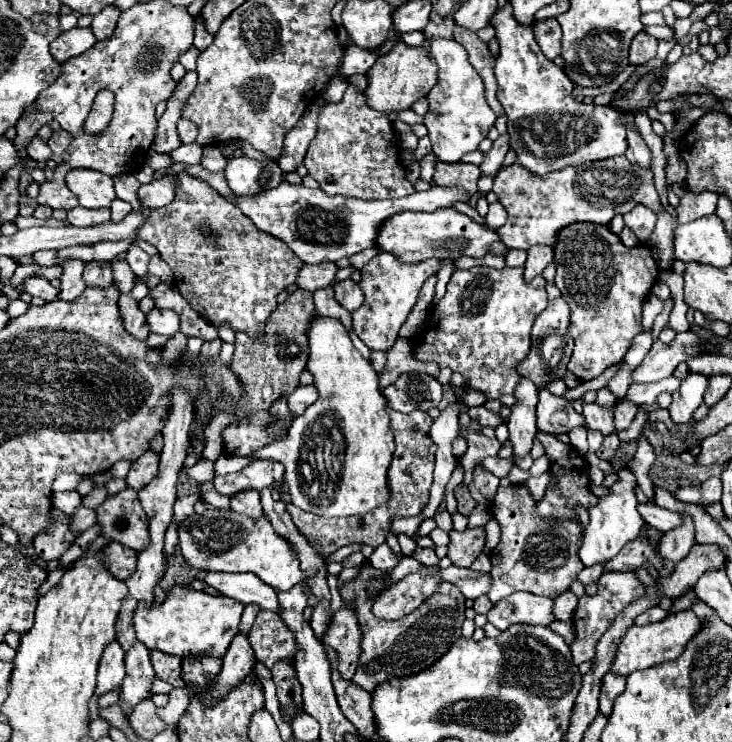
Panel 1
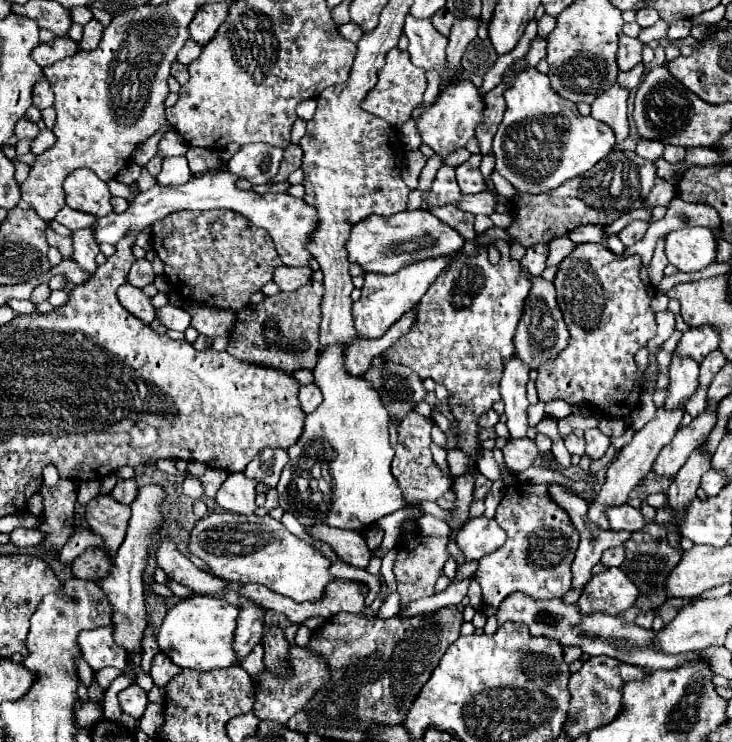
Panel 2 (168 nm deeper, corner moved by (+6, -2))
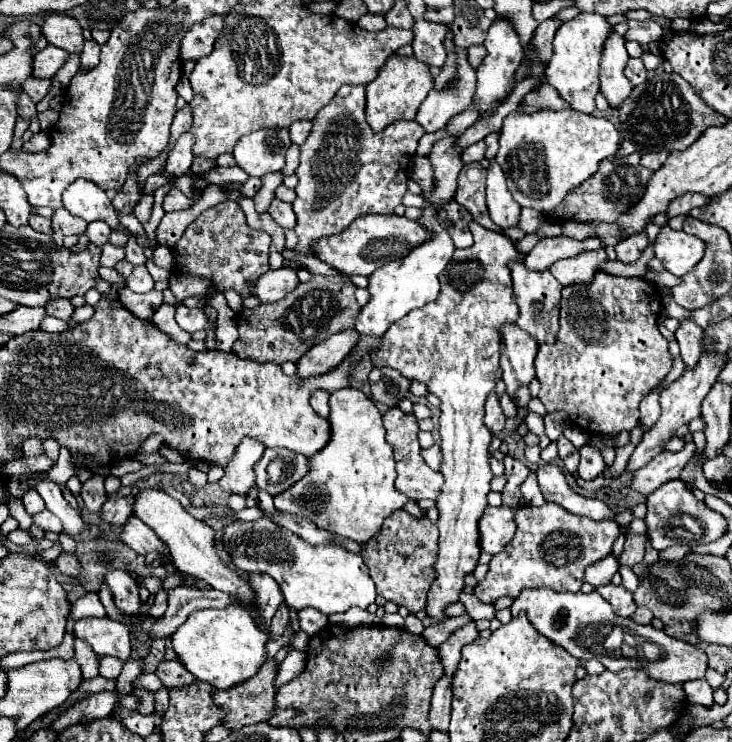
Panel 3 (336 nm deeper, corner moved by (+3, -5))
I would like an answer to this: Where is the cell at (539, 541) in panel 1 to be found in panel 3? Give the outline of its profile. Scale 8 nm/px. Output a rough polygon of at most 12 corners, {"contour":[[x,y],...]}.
{"contour":[[558,503],[516,509],[516,535],[474,587],[484,603],[578,593],[620,527]]}

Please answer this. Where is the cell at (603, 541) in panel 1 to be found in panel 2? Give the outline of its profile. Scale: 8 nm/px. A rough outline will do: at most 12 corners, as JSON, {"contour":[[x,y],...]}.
{"contour":[[657,408],[607,470],[589,518],[609,530],[603,508],[629,500],[673,440],[685,414]]}

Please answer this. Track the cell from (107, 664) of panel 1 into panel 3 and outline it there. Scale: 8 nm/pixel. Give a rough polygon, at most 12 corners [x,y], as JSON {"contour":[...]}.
{"contour":[[108,617],[80,619],[74,635],[98,657],[130,659],[130,631]]}

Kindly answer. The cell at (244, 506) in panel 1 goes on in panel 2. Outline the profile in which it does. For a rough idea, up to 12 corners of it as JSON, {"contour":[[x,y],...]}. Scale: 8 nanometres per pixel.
{"contour":[[229,474],[215,500],[235,514],[255,512],[257,480]]}

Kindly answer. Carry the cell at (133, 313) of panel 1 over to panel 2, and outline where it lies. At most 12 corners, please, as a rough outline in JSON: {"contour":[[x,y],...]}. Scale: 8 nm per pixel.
{"contour":[[123,284],[117,298],[133,316],[151,324],[155,308],[143,290]]}

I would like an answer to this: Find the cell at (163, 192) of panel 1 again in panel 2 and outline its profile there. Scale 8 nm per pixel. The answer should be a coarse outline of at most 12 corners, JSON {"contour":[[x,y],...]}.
{"contour":[[185,156],[163,160],[159,184],[185,184],[191,178]]}

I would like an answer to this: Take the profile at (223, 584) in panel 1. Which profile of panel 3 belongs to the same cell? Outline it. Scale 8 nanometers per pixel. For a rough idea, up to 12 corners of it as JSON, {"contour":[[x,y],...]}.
{"contour":[[130,517],[122,541],[140,555],[158,551],[172,567],[168,547],[138,517]]}

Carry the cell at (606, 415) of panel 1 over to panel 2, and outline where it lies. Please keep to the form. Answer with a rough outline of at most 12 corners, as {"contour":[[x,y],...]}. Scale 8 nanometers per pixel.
{"contour":[[599,428],[585,430],[585,456],[599,460],[609,436]]}

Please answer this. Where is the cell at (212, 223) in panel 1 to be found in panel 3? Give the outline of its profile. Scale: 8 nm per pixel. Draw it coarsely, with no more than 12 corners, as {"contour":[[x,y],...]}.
{"contour":[[234,201],[206,209],[172,247],[182,275],[242,299],[270,271],[270,235]]}

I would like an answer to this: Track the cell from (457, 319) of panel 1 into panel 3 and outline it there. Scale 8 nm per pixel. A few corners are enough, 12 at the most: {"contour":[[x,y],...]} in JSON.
{"contour":[[470,223],[438,299],[370,353],[440,405],[444,619],[480,557],[490,491],[484,403],[518,321],[508,237]]}

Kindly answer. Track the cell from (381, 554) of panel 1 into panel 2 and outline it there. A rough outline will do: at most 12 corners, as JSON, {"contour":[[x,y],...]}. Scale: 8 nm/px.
{"contour":[[317,524],[307,534],[355,568],[367,568],[369,548],[359,532]]}

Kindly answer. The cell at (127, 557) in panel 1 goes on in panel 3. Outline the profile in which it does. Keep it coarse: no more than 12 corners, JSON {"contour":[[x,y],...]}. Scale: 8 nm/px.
{"contour":[[60,553],[56,567],[60,573],[78,577],[80,561],[70,553]]}

